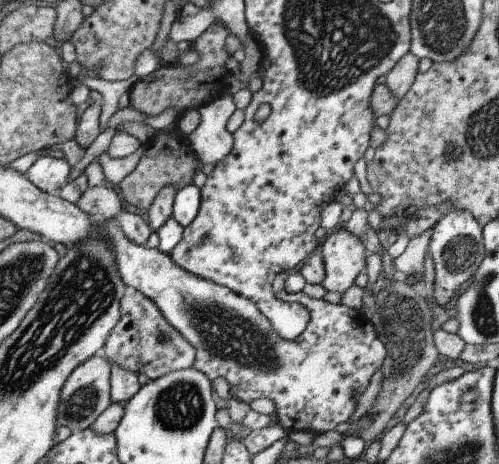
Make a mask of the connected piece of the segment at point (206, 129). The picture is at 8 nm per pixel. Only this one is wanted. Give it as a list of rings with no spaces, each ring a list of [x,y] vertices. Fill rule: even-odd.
[[[219,93],[195,109],[199,123],[186,136],[186,142],[199,164],[214,164],[230,153],[233,144],[232,134],[225,129],[225,122],[236,109],[233,96]]]

